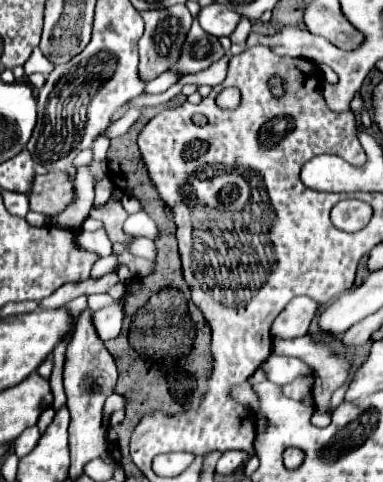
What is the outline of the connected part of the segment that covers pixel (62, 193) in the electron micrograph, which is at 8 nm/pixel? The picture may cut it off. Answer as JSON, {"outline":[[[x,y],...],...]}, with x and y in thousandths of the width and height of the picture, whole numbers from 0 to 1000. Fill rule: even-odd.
{"outline":[[[172,355],[99,363],[73,409],[84,438],[146,450],[193,421],[193,367]]]}

